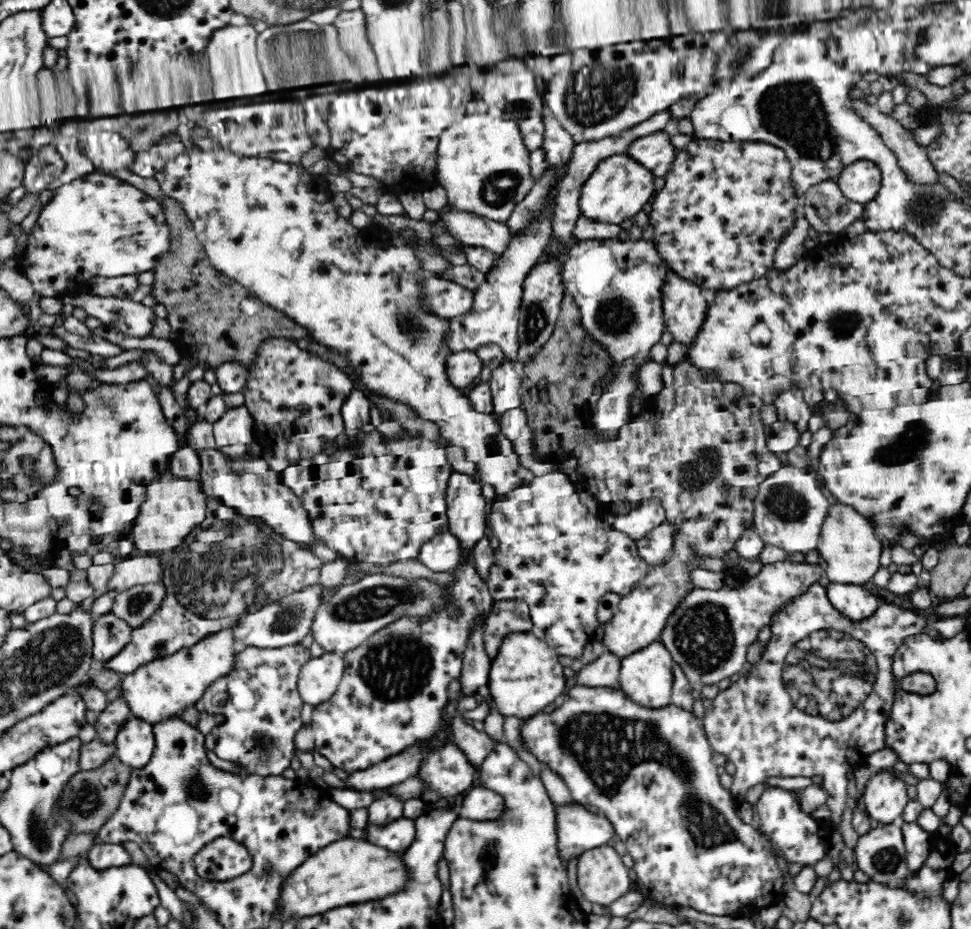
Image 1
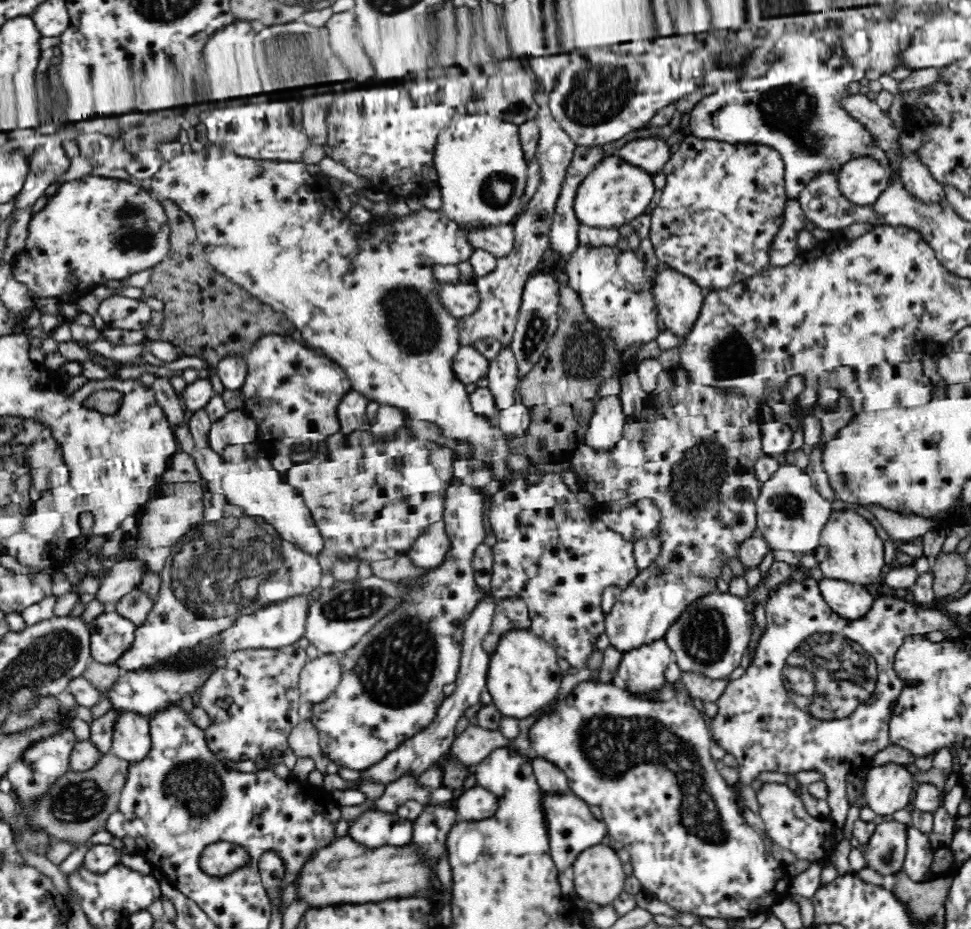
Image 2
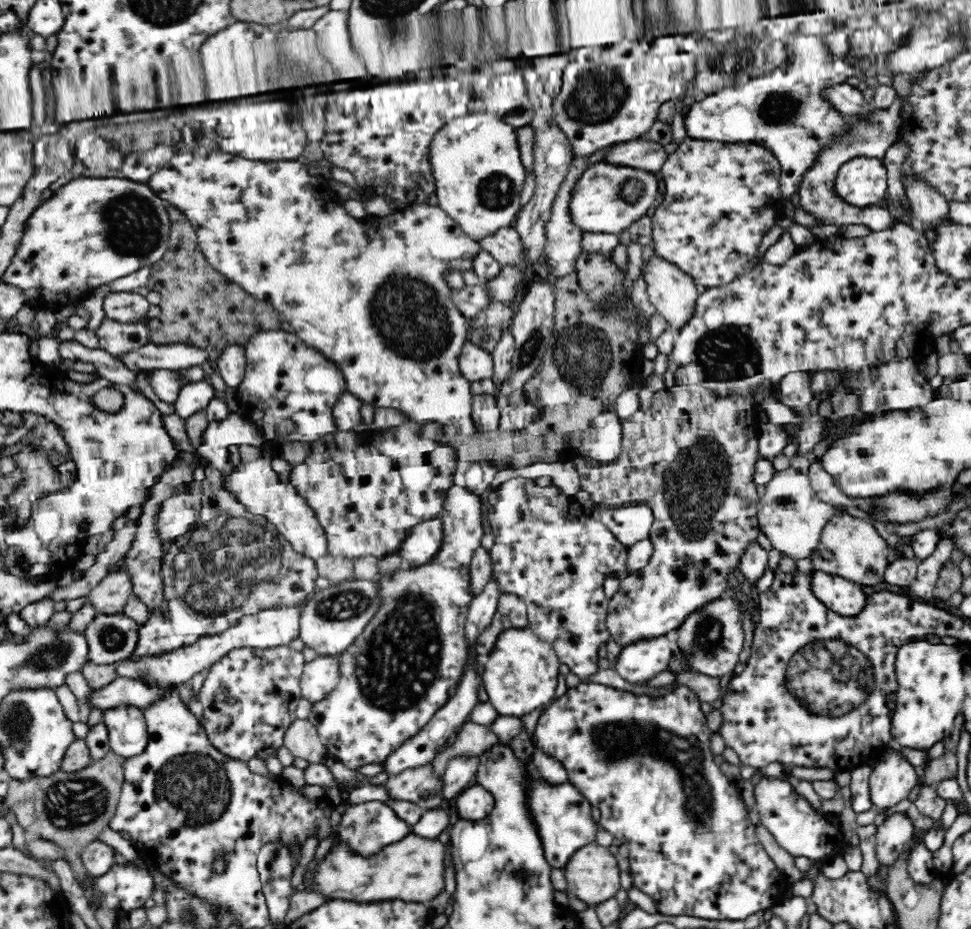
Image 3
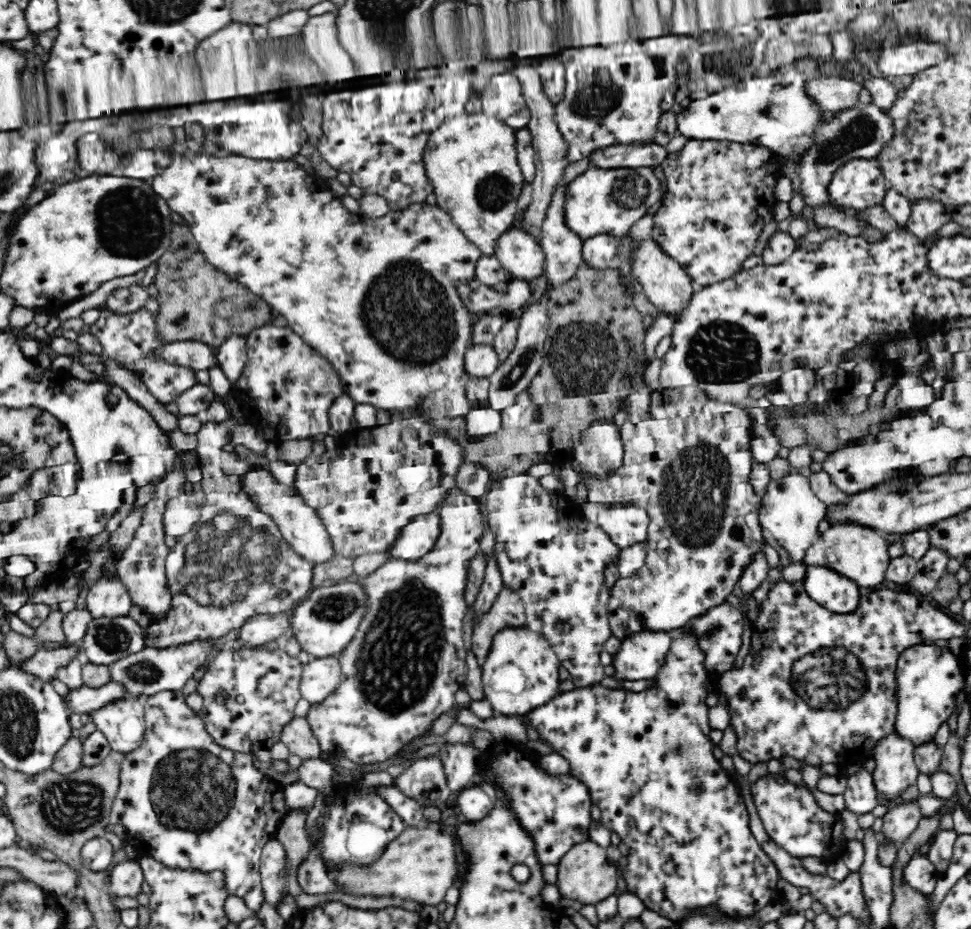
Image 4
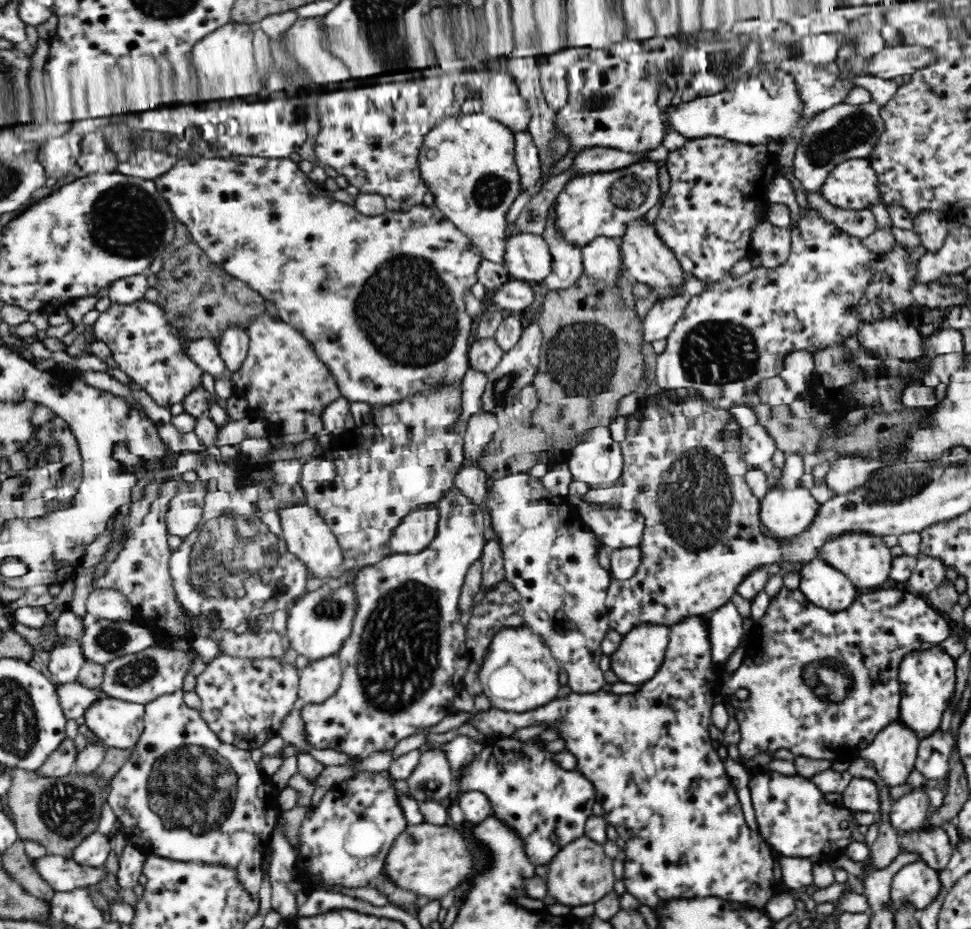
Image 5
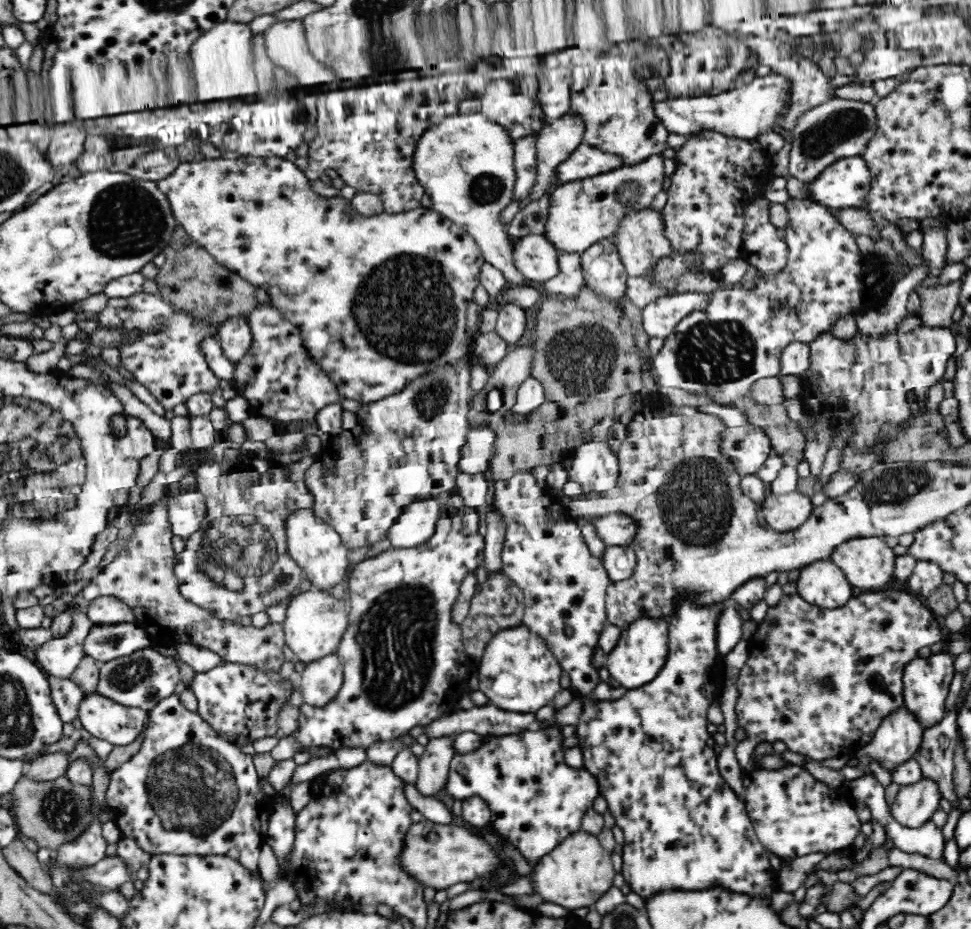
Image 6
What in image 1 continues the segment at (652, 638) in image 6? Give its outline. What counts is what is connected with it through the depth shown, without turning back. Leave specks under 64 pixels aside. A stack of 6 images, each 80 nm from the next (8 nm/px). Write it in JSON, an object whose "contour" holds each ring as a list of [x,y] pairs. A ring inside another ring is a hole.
{"contour":[[[654,641],[648,646],[628,654],[626,658],[621,659],[619,668],[619,685],[622,691],[632,701],[649,706],[650,708],[660,708],[660,706],[668,706],[671,704],[671,691],[673,688],[672,678],[672,660],[671,652],[665,647],[661,641]]]}

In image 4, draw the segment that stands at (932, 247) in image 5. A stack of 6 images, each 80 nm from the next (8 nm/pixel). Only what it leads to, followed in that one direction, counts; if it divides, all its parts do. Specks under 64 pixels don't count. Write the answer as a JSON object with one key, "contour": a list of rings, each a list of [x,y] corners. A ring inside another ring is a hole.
{"contour":[[[922,200],[918,204],[912,204],[912,215],[906,228],[920,241],[933,239],[933,244],[938,240],[937,232],[944,224],[952,220],[945,207],[932,200]]]}

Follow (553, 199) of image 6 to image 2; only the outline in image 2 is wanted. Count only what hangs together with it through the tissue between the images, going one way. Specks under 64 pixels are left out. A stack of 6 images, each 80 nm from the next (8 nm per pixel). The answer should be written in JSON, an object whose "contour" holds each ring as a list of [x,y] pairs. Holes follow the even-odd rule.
{"contour":[[[609,153],[594,164],[592,172],[580,182],[574,211],[580,224],[594,228],[618,229],[644,215],[654,198],[654,175]]]}

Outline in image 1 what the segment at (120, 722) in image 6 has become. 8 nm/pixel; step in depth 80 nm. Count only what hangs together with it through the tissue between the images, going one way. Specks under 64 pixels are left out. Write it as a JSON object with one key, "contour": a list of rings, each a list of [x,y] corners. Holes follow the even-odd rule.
{"contour":[[[130,714],[130,718],[120,726],[113,744],[113,754],[125,765],[142,768],[148,764],[155,746],[152,725]]]}

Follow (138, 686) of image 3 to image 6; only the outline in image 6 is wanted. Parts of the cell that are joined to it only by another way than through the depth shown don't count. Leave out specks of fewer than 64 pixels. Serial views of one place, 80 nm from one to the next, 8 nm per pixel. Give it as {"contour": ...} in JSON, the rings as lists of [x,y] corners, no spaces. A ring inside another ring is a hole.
{"contour":[[[47,677],[54,708],[63,723],[70,723],[78,716],[78,704],[84,699],[85,693],[68,679]]]}

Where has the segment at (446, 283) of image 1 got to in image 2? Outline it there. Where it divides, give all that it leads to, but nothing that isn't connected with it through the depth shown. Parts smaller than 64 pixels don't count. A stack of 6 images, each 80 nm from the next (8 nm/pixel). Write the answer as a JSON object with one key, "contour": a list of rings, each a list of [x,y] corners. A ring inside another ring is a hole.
{"contour":[[[473,283],[439,284],[439,295],[442,304],[448,309],[450,314],[456,318],[470,316],[478,310],[480,295],[477,286]]]}

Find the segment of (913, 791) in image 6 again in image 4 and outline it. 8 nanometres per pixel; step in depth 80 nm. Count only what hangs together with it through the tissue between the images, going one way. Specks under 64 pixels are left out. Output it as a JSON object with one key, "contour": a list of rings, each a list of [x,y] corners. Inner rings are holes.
{"contour":[[[917,799],[904,800],[884,813],[882,835],[893,842],[900,838],[908,838],[920,824],[922,817],[924,816]]]}

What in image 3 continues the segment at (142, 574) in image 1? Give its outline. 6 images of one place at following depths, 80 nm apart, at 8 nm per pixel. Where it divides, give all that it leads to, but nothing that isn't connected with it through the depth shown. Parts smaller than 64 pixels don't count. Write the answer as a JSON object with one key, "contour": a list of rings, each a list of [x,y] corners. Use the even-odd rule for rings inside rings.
{"contour":[[[119,565],[89,593],[88,602],[92,603],[97,615],[124,614],[124,608],[132,594],[129,575]]]}

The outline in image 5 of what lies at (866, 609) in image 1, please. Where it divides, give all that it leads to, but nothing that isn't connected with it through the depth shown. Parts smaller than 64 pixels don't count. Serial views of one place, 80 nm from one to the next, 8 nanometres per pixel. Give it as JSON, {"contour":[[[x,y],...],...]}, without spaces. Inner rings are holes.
{"contour":[[[821,558],[804,565],[799,575],[801,594],[819,608],[842,611],[859,596],[857,587]]]}

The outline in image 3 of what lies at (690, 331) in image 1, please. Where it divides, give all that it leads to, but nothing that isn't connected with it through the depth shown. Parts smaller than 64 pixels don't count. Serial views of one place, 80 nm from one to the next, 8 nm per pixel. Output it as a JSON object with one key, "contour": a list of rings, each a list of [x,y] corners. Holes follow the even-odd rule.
{"contour":[[[654,253],[648,260],[642,263],[642,278],[646,283],[645,291],[648,299],[656,308],[656,313],[663,316],[671,328],[680,328],[684,326],[684,322],[688,322],[688,318],[692,316],[692,310],[696,306],[696,298],[698,298],[697,285],[694,279],[680,270],[673,262],[664,260],[661,256]]]}

